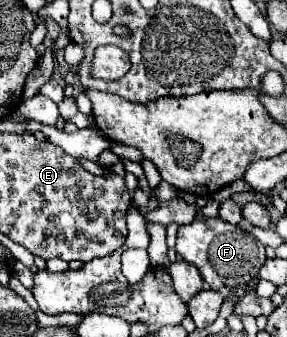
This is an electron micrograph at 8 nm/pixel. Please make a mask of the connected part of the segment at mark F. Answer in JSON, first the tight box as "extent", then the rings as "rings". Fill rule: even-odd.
{"extent":[176,214,266,290],"rings":[[[198,214],[194,222],[178,228],[176,252],[200,270],[204,282],[208,282],[212,290],[250,282],[266,260],[264,244],[258,242],[252,234],[244,232],[240,226],[226,224],[222,218],[208,218],[202,214]]]}

